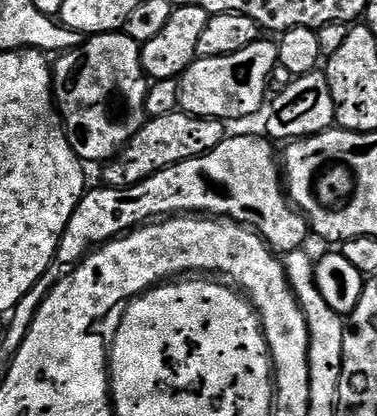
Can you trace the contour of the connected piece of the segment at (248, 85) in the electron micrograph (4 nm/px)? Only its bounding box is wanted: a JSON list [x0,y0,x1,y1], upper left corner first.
[179,38,278,122]

